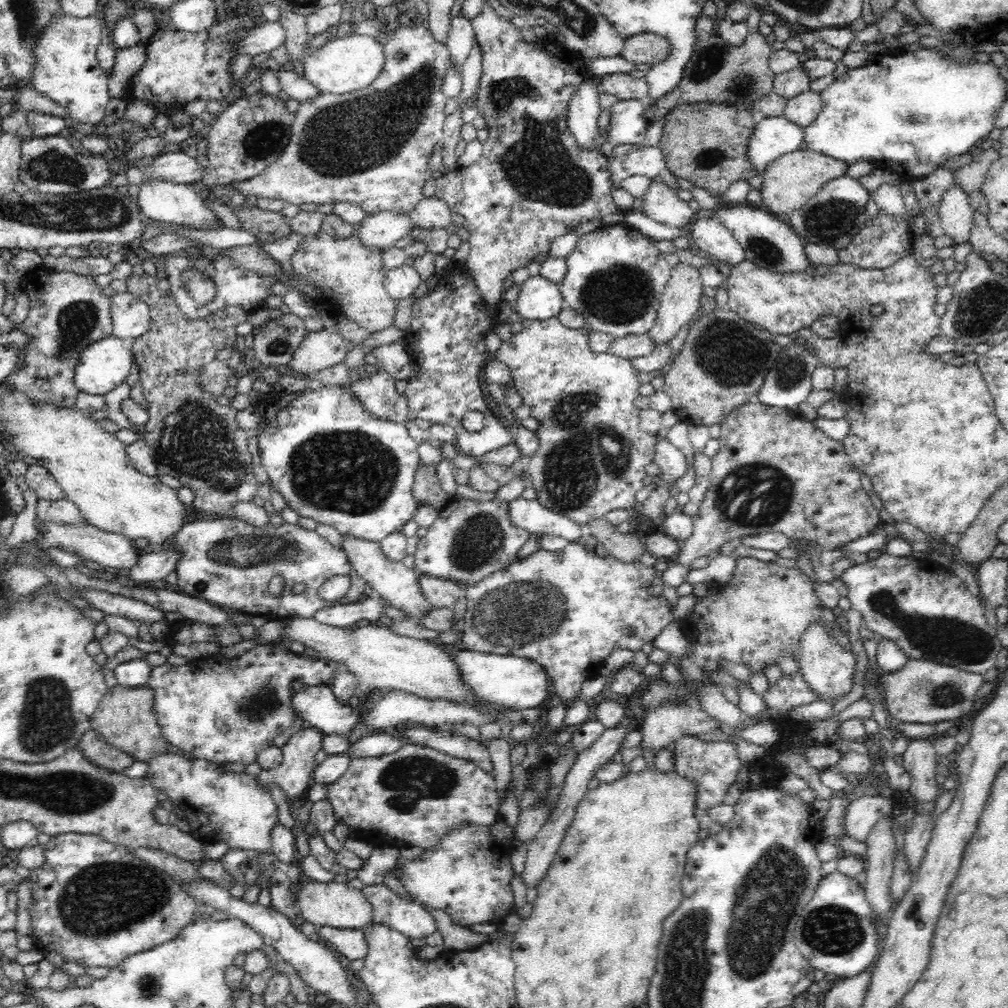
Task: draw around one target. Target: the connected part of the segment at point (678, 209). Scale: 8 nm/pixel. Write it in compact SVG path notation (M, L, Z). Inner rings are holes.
M650 182L648 192L643 196L643 213L646 217L671 227L690 226L700 215L692 211L688 203L680 200L676 192L666 184Z

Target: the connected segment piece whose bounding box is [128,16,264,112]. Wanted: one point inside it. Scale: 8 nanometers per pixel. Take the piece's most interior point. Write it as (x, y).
(181, 67)

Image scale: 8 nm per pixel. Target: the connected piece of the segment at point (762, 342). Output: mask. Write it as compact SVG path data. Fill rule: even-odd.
M716 307L688 327L672 368L663 376L662 391L668 394L680 421L690 425L721 425L737 406L758 394L765 373L772 370L780 352L782 346L772 340L768 330L758 328L730 309Z

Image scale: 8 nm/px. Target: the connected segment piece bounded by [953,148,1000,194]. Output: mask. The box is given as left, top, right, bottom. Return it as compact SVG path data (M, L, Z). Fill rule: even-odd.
M990 148L979 155L973 155L972 162L954 174L953 186L962 187L968 194L979 191L993 162L1000 157L1000 150Z

